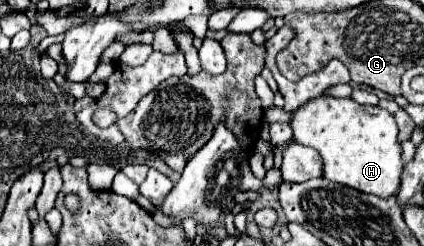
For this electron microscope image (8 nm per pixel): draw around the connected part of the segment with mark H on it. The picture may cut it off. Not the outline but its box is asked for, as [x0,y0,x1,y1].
[291,95,403,199]

